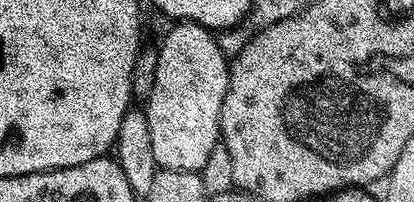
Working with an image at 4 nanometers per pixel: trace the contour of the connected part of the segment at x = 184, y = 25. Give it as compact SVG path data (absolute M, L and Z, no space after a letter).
M193 20L176 22L171 25L173 28L164 36L164 41L159 41L158 66L154 73L154 88L150 90L146 97L146 111L148 113L148 125L150 126L150 142L154 146L154 162L157 169L166 170L186 170L187 172L200 172L202 166L206 166L206 161L214 151L214 146L221 143L220 138L220 111L222 102L226 98L228 89L228 69L230 67L229 57L220 48L219 39L209 29L196 24Z

